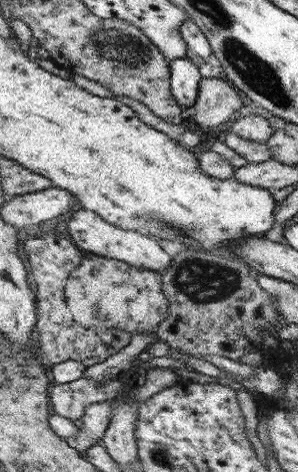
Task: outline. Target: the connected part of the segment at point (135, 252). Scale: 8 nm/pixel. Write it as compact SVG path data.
M81 209L77 211L69 223L69 235L77 246L88 253L119 259L139 268L153 269L165 272L172 267L174 257L158 243L156 238L144 235L138 231L125 230L109 221L102 215L92 210Z

